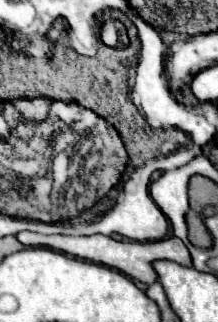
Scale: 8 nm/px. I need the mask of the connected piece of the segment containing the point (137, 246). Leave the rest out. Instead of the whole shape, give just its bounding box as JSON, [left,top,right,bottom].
[17,231,191,283]

